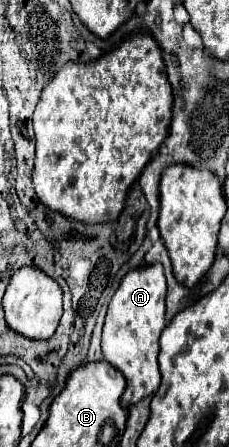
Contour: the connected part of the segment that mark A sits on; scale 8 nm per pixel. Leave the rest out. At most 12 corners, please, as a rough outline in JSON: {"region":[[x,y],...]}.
{"region":[[161,264],[127,272],[109,302],[103,358],[123,406],[159,388]]}

